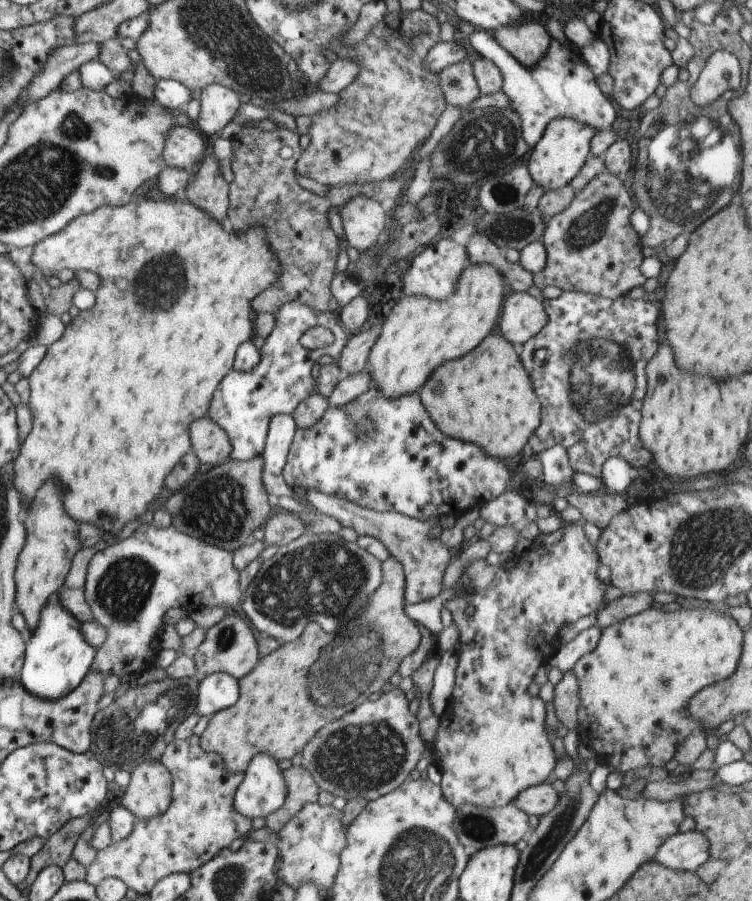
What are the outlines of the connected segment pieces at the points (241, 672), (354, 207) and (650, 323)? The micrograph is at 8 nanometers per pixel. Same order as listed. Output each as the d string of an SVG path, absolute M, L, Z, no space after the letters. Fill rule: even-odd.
M228 614L219 623L205 631L204 640L193 656L199 677L220 671L231 674L240 680L256 666L261 657L257 643L257 632L248 626L248 622L242 616Z
M354 195L351 202L346 201L339 214L347 242L360 253L378 242L388 218L380 202L364 195Z
M563 291L556 299L544 299L548 324L524 343L520 354L541 404L541 423L528 443L534 455L554 445L566 449L574 472L584 472L601 478L602 465L610 457L622 457L633 470L654 460L643 448L639 437L642 405L647 387L645 366L658 348L659 309L644 299L633 300L628 294L609 299L590 293Z

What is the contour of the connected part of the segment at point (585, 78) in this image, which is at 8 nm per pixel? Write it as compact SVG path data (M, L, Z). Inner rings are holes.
M480 28L470 35L474 50L482 57L493 60L500 69L502 92L509 98L509 106L521 118L523 139L533 149L545 133L551 120L571 118L590 125L596 130L610 129L616 110L596 83L597 76L581 54L581 50L568 38L559 42L551 37L546 54L531 67L523 65L513 54L503 49L494 37Z

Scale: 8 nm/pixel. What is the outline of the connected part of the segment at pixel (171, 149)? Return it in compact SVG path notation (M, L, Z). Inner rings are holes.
M174 125L167 134L163 148L163 157L168 167L176 167L189 171L193 175L192 167L206 156L205 144L202 142L200 131L187 125Z

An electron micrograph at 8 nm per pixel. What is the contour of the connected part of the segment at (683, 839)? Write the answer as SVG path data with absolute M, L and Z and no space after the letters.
M696 829L673 834L657 850L653 860L668 868L695 872L709 858L709 840Z

